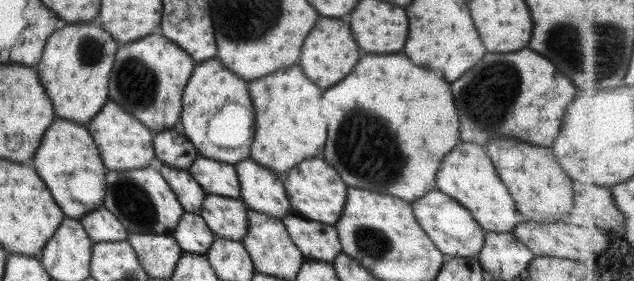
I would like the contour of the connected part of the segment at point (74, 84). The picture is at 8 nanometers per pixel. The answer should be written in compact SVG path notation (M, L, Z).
M94 22L60 24L46 40L42 56L33 68L57 118L75 124L89 123L108 102L108 81L119 45Z

